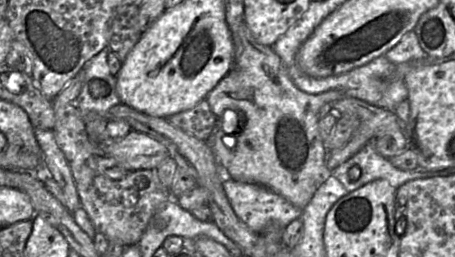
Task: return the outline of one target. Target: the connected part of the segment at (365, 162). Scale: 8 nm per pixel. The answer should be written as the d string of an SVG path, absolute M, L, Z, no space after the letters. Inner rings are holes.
M372 142L367 143L358 153L332 171L332 176L341 182L348 193L374 180L383 179L398 189L404 183L420 178L439 177L428 170L400 170L388 158L380 155ZM359 166L362 174L357 181L351 181L350 168Z

